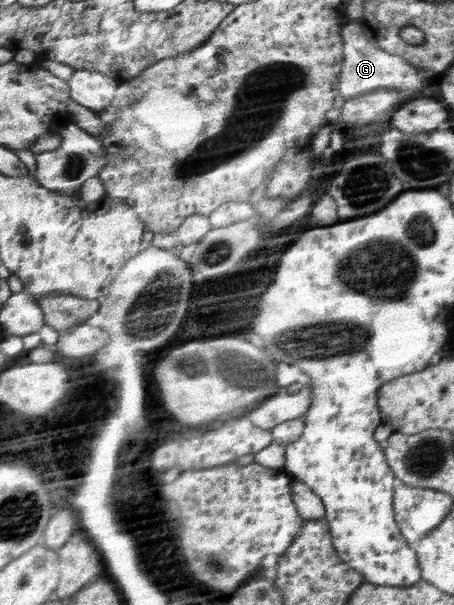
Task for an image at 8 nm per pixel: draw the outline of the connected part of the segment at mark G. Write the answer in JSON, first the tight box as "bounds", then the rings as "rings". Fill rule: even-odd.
{"bounds":[338,20,427,99],"rings":[[[350,20],[345,23],[343,29],[344,41],[344,69],[345,75],[340,77],[340,88],[338,92],[343,99],[353,99],[367,92],[375,92],[377,88],[395,89],[395,91],[419,91],[427,87],[427,81],[419,81],[417,69],[405,58],[397,54],[389,53],[377,47],[375,43],[369,43],[363,27],[360,23]]]}

